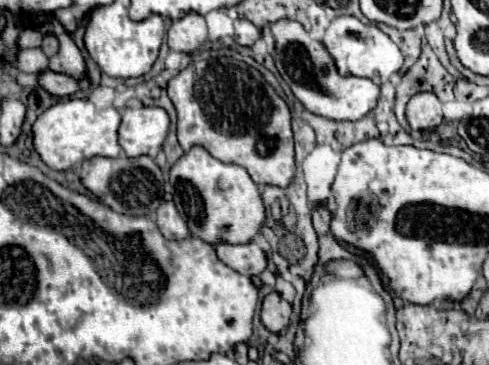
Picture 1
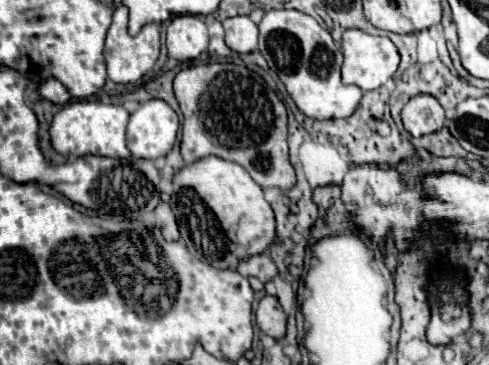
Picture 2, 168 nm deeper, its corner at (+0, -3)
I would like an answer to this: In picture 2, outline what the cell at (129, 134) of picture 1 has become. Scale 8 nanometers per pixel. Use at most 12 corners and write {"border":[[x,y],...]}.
{"border":[[162,99],[130,115],[134,157],[168,155],[178,115]]}

